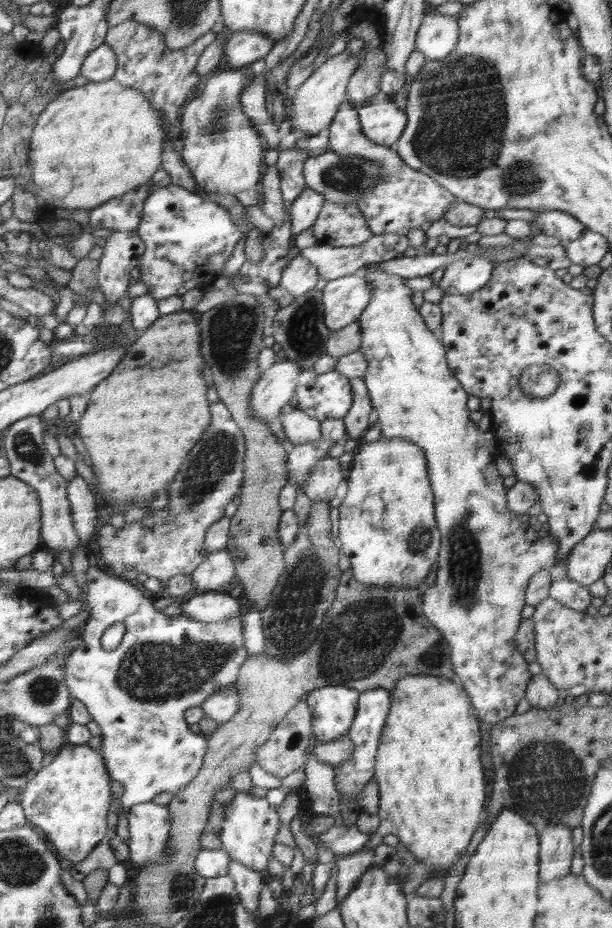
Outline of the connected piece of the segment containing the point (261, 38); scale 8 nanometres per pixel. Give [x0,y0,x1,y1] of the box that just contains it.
[223,31,274,69]

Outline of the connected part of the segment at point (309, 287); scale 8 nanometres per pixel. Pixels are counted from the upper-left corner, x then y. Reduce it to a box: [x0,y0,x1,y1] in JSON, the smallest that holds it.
[279,255,318,297]

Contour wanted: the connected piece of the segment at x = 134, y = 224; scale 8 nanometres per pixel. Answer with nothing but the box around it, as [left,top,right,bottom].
[90,168,172,233]

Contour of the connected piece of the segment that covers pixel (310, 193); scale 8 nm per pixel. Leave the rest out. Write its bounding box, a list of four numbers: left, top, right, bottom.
[289,187,324,237]

